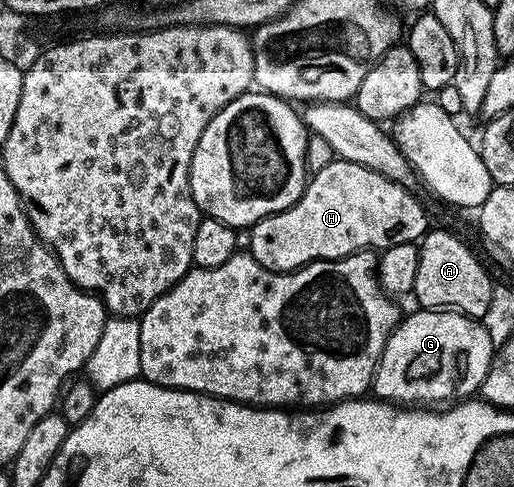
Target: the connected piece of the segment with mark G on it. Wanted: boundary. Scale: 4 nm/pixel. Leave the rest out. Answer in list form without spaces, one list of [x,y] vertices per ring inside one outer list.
[[[417,309],[417,314],[401,317],[386,340],[386,348],[372,377],[371,393],[379,401],[394,402],[409,408],[421,404],[444,404],[449,400],[464,400],[479,391],[486,372],[492,366],[494,343],[480,320],[457,314],[455,310]]]

